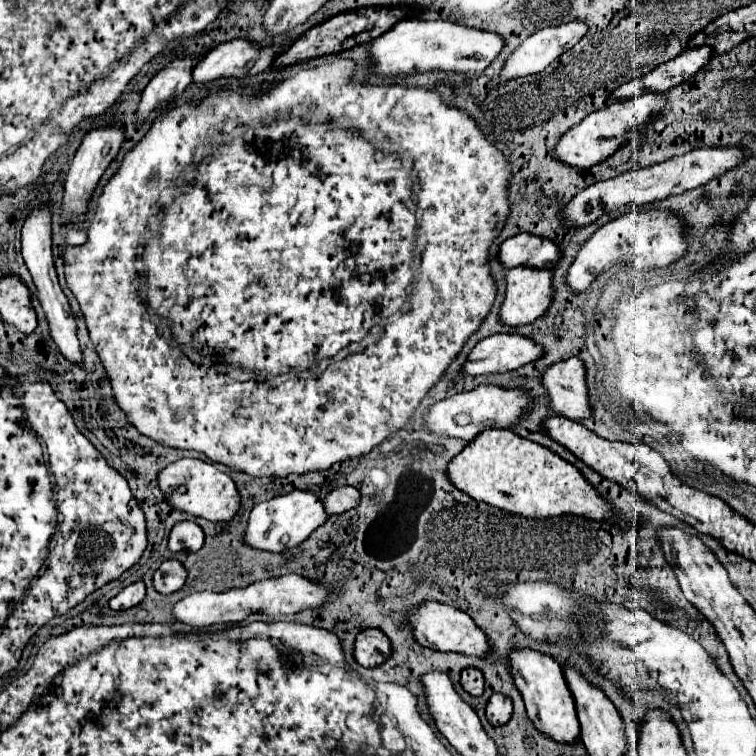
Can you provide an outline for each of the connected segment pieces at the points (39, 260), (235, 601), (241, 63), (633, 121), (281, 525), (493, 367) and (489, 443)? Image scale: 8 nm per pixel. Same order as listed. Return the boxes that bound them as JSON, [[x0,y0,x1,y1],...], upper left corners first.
[[22,207,82,363],[172,575,328,627],[192,39,282,85],[554,95,666,169],[244,491,328,551],[462,333,542,377],[446,429,624,523]]

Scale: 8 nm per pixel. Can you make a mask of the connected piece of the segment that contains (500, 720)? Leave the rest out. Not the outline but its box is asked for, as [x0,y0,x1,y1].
[486,693,512,727]

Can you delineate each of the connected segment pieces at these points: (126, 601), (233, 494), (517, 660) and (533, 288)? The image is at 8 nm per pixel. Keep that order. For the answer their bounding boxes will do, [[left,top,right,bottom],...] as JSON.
[[108,581,146,611],[158,459,240,521],[508,647,580,743],[500,267,552,327]]

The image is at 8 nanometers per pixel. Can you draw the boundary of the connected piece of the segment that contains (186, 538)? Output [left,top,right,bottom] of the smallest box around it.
[168,521,204,551]

